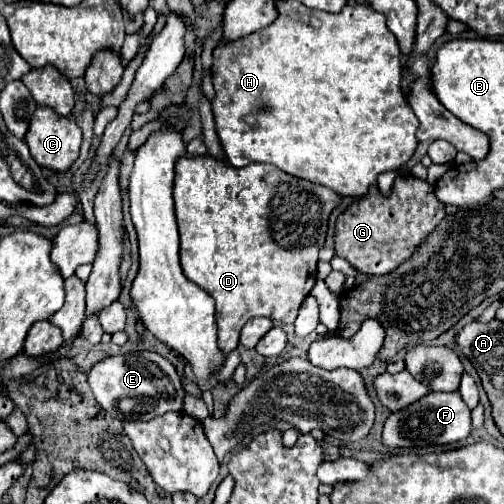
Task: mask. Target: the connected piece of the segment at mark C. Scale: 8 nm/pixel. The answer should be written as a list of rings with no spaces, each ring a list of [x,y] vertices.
[[[37,107],[25,137],[25,143],[29,145],[29,151],[33,155],[33,159],[47,169],[53,171],[67,171],[75,159],[79,157],[79,147],[81,147],[81,129],[77,127],[77,123],[69,117],[61,117],[55,111],[51,111],[49,107]]]

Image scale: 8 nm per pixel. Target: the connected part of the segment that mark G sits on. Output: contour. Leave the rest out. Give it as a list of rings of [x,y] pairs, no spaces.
[[[399,175],[391,197],[371,187],[367,197],[349,205],[335,225],[335,255],[347,259],[365,275],[383,275],[407,261],[423,237],[431,233],[445,217],[443,203],[435,197],[433,187],[413,175]]]

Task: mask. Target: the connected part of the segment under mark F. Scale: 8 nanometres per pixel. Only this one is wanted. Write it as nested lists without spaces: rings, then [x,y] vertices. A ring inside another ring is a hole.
[[[431,391],[415,405],[409,405],[399,413],[389,415],[383,429],[383,443],[387,447],[429,447],[461,441],[469,433],[471,433],[471,409],[465,405],[459,391],[453,393]]]

